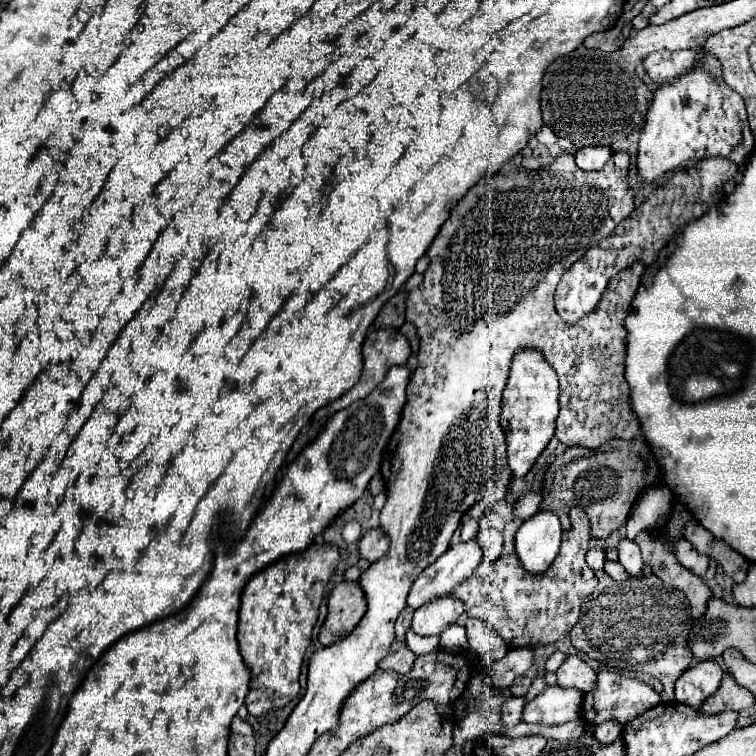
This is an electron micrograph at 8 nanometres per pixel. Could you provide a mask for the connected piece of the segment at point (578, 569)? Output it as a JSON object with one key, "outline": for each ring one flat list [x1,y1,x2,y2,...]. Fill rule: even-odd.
{"outline":[[571,509,573,529,563,533,563,543,557,559,543,575,527,575,515,555,501,557,497,563,479,563,475,573,453,589,453,597,465,603,469,617,489,623,507,643,507,647,537,647,565,637,579,619,579,607,585,595,593,593,597,577,585,563,589,545,589,519,579,509]]}

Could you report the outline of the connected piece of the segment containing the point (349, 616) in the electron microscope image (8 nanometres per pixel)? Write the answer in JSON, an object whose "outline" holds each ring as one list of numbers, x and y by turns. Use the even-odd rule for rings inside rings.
{"outline":[[343,581,339,583,327,601,329,613,319,631,321,645,333,645,335,641,347,637,365,613,365,595,361,593,359,583]]}

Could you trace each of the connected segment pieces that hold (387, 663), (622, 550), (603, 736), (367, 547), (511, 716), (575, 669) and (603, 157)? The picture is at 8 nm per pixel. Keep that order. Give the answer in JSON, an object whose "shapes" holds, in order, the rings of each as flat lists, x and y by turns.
{"shapes":[[[395,641,387,653,387,657,383,657,379,661,379,669,385,671,395,671,395,673,409,673,409,669,413,667,415,655,409,651,409,647,405,643]],[[623,539,623,541,619,541,619,545,617,545,617,553,619,553,619,563,625,567,625,571,629,573,629,575,639,575,639,571,643,569,643,561,641,561,641,551,639,551,639,547,633,543,633,541,629,541,629,539]],[[605,723,605,725,597,725,595,727,595,731,593,731,597,737,597,741,599,743,613,743,613,741,617,741,619,737,621,737,621,725,609,725,609,723]],[[381,529,367,531,357,543,357,551,361,559,365,559,367,563,379,561,387,553,387,549,389,549,389,539,385,537,385,533,381,533]],[[509,697,503,701,501,705,501,723,505,727,513,727,521,721,521,713,523,713,523,697]],[[571,655,565,663,557,669,557,685,559,687,573,687,583,693,589,693,597,683,597,673,579,657]],[[585,147,585,149,579,149,575,153,575,161,581,169,585,171,595,171,595,169,601,169,613,155,613,149,611,147]]]}

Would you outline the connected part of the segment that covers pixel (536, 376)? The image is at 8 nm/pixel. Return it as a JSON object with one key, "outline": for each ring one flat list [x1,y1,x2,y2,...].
{"outline":[[521,349,513,357,511,375,503,391,501,425,505,427,509,467,515,477,525,477,555,435,559,413,559,381,555,369,537,349]]}

